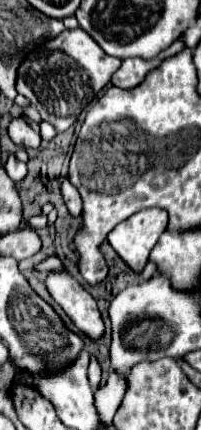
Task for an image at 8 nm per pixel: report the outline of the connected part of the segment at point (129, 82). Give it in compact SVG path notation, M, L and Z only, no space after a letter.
M127 58L123 60L119 72L113 76L113 86L119 88L135 88L137 84L141 84L145 80L145 76L149 72L153 72L157 66L161 64L159 58L153 60L143 60L143 58Z

